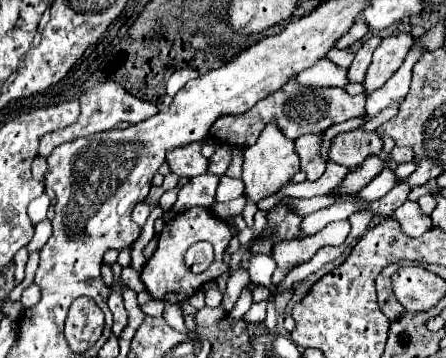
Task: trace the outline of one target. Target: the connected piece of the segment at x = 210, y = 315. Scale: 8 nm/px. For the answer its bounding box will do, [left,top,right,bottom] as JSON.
[195,306,225,326]

